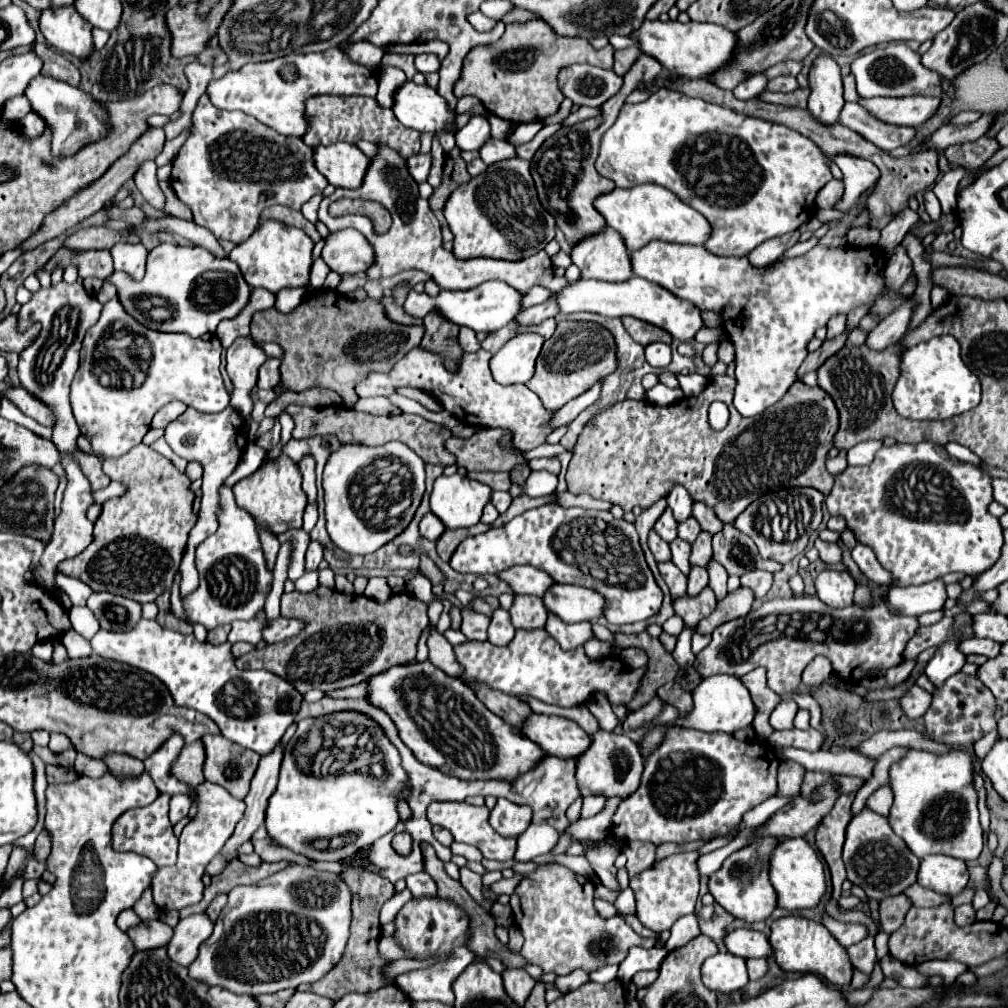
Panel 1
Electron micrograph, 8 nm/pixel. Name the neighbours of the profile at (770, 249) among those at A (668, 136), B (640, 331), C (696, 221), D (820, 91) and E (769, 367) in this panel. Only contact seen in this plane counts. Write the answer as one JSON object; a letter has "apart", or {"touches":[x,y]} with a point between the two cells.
{"A":{"touches":[770,238]},"B":"apart","C":"apart","D":"apart","E":{"touches":[763,265]}}

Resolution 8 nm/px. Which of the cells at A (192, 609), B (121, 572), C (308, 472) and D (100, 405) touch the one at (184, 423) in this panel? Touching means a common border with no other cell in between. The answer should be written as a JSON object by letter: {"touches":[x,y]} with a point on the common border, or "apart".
{"A":{"touches":[202,540]},"B":{"touches":[186,543]},"C":"apart","D":{"touches":[208,412]}}

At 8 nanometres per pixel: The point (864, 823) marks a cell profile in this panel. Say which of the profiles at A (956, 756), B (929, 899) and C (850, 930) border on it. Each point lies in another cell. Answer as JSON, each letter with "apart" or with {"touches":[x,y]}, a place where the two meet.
{"A":{"touches":[902,838]},"B":{"touches":[908,885]},"C":"apart"}

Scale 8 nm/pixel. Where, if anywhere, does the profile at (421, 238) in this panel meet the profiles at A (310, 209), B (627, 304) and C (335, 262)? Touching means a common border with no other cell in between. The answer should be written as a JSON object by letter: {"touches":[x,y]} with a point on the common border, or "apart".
{"A":{"touches":[318,208]},"B":{"touches":[561,289]},"C":{"touches":[366,239]}}

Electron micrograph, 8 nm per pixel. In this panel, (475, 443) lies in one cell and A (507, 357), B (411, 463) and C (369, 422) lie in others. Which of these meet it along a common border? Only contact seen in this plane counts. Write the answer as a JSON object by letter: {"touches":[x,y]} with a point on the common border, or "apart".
{"A":"apart","B":"apart","C":{"touches":[450,451]}}

